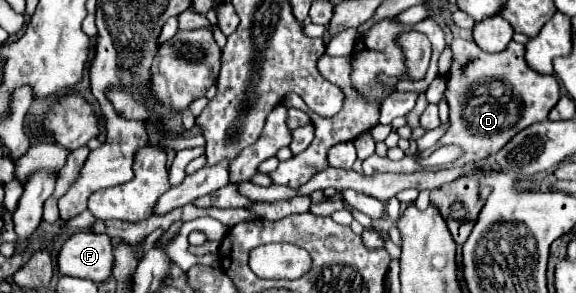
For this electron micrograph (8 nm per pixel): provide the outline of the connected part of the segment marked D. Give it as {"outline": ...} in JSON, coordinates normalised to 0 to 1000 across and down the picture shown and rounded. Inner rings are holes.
{"outline":[[[800,126],[786,133],[780,154],[786,174],[783,229],[776,249],[776,311],[773,338],[780,352],[780,440],[773,461],[748,502],[731,522],[731,536],[745,536],[766,495],[790,488],[797,495],[807,529],[790,549],[786,563],[804,563],[818,549],[842,549],[856,536],[866,509],[873,509],[887,468],[894,468],[911,433],[946,413],[950,386],[970,345],[970,283],[960,256],[939,256],[908,201],[911,160],[887,140],[880,167],[870,181],[842,181],[821,140],[807,140]],[[880,290],[884,290],[884,338],[880,338]],[[842,297],[832,345],[821,358],[821,304]]]}

